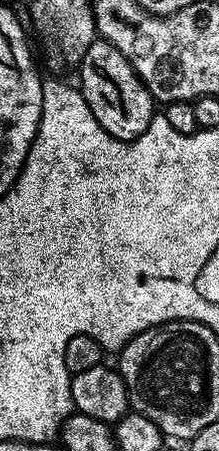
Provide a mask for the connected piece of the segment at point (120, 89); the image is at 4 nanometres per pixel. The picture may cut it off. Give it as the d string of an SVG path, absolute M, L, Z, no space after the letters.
M96 38L85 49L83 59L77 64L79 80L77 86L82 91L87 108L97 117L101 129L109 132L114 139L130 141L141 137L149 129L151 119L157 114L157 101L141 81L139 74L127 57L111 43Z

